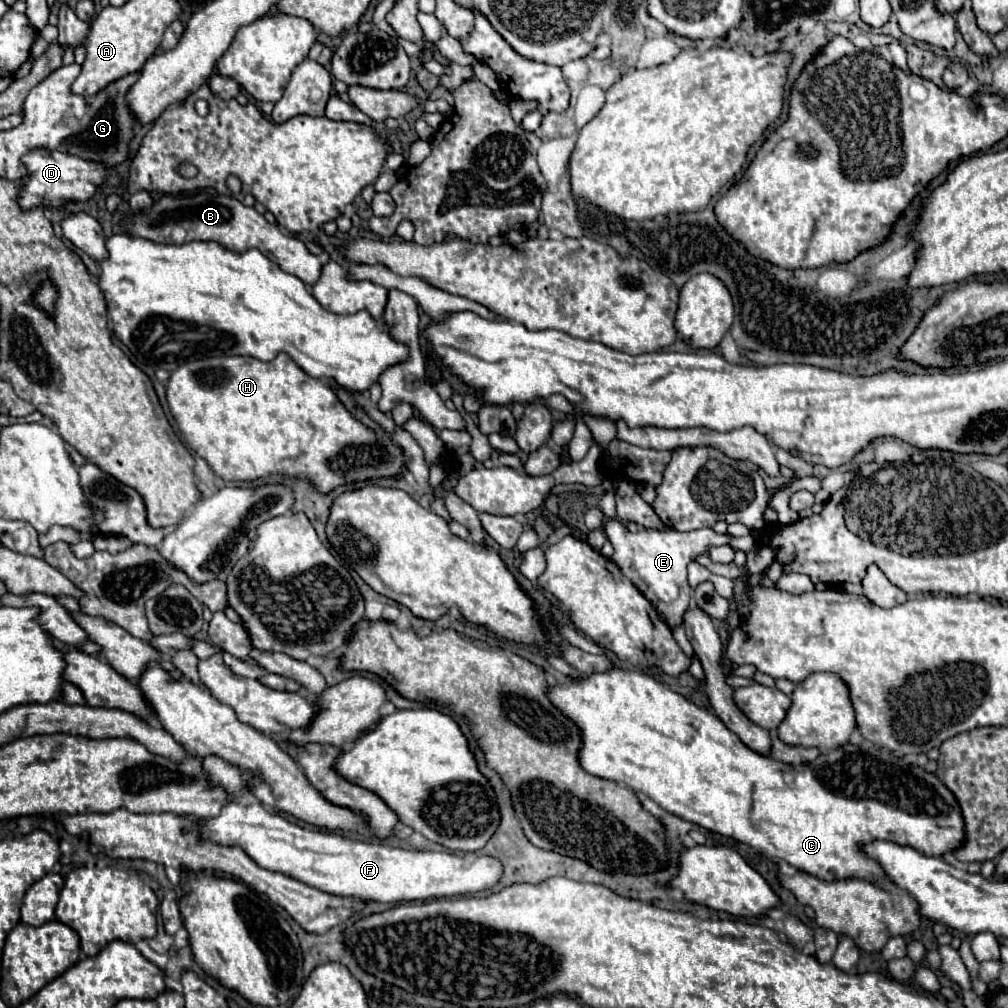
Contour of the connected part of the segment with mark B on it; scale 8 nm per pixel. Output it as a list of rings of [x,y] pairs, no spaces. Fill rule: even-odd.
[[[196,193],[196,195],[176,195],[176,197],[162,197],[156,201],[150,209],[140,215],[128,215],[128,219],[122,221],[122,225],[136,237],[154,241],[154,243],[172,243],[170,231],[176,225],[182,225],[186,229],[186,241],[218,241],[224,249],[230,249],[234,253],[244,253],[246,249],[258,249],[260,253],[266,253],[270,261],[278,263],[286,273],[294,273],[300,277],[306,285],[314,285],[322,273],[322,267],[330,261],[326,253],[314,255],[308,251],[308,247],[290,235],[280,233],[276,225],[270,225],[260,213],[254,211],[254,207],[244,207],[234,197],[222,197],[222,195],[208,195],[208,193]]]

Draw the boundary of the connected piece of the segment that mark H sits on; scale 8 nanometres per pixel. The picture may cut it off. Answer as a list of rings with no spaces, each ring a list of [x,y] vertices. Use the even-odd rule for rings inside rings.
[[[280,353],[274,361],[260,361],[254,357],[206,357],[182,363],[166,385],[170,413],[176,419],[190,449],[194,449],[218,477],[224,481],[256,481],[268,475],[282,475],[288,479],[306,477],[322,495],[342,485],[342,477],[330,469],[332,459],[346,445],[370,445],[378,435],[362,425],[326,387],[320,379],[306,375],[288,353]]]

